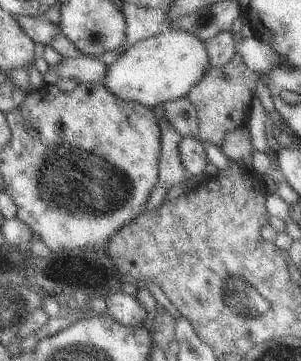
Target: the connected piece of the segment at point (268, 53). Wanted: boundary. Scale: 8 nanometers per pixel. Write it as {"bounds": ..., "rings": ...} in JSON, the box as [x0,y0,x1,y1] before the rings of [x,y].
{"bounds":[236,37,280,75],"rings":[[[256,37],[243,38],[236,44],[236,52],[242,56],[247,68],[258,72],[259,75],[270,72],[280,62],[280,54]]]}

